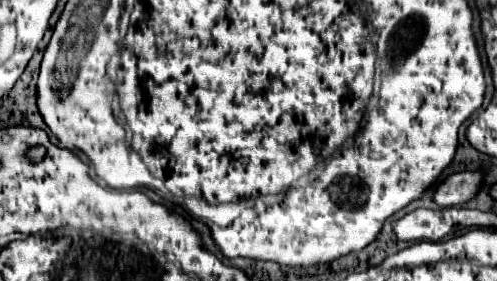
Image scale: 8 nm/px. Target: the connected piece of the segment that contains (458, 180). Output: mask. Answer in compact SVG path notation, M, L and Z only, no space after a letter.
M473 171L453 173L443 183L437 185L433 193L433 203L437 203L439 207L463 205L479 191L479 185L481 185L481 173Z

